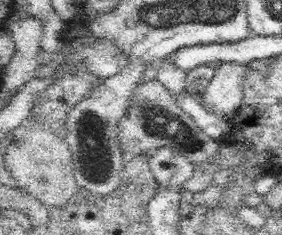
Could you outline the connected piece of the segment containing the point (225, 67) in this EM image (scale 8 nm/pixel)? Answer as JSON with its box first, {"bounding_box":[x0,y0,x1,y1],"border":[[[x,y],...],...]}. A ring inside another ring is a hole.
{"bounding_box":[203,61,251,114],"border":[[[229,61],[222,63],[205,90],[203,107],[210,113],[223,114],[235,110],[243,102],[245,72],[251,70],[246,63]],[[222,108],[227,108],[223,110]]]}

